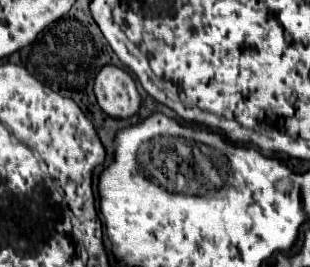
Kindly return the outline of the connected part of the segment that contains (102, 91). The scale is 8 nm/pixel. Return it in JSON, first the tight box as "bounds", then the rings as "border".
{"bounds":[94,65,140,119],"border":[[[106,65],[96,75],[94,93],[102,111],[114,119],[128,119],[140,109],[140,93],[134,79],[120,67]]]}

